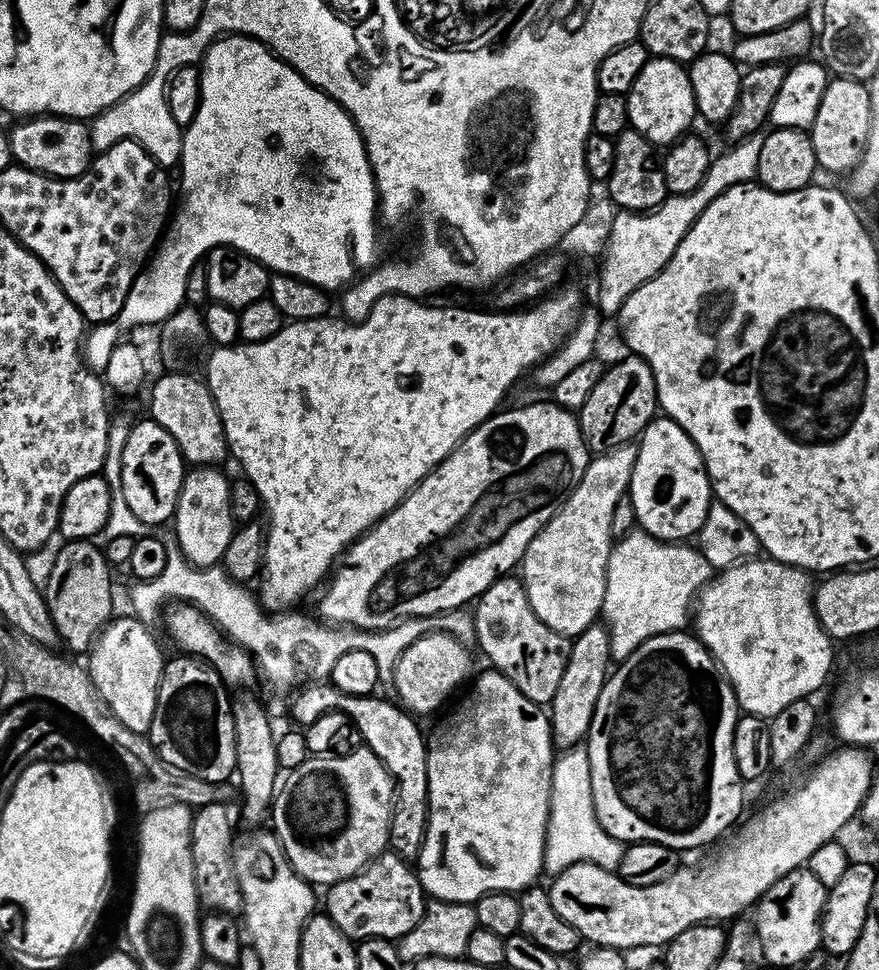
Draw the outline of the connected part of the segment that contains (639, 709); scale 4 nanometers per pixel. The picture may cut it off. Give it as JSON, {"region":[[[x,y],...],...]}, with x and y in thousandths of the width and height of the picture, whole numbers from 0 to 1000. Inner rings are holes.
{"region":[[[778,649],[767,651],[749,657],[745,664],[738,665],[730,673],[727,673],[712,685],[714,687],[709,693],[708,699],[702,700],[701,696],[693,696],[685,715],[680,715],[673,749],[667,760],[678,842],[683,851],[689,856],[692,863],[697,867],[711,866],[710,870],[714,872],[726,870],[729,867],[737,867],[770,876],[796,874],[800,870],[817,865],[833,848],[836,851],[843,844],[842,836],[846,833],[845,811],[848,809],[844,807],[835,777],[836,748],[840,741],[837,716],[833,710],[833,704],[820,693],[818,685],[807,674],[801,663],[791,655],[784,654],[782,656],[780,653],[782,651]]]}

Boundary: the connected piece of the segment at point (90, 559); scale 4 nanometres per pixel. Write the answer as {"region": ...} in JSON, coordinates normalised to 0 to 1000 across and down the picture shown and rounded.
{"region":[[[104,556],[73,559],[59,577],[55,603],[49,603],[48,609],[67,663],[73,663],[78,668],[78,673],[99,673],[109,663],[109,657],[123,646],[130,635],[127,590],[123,587],[123,577],[118,574],[117,567]]]}

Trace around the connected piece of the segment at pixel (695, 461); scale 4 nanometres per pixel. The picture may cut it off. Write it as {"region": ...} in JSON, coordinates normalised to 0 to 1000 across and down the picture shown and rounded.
{"region":[[[754,427],[747,428],[742,432],[726,451],[726,472],[721,476],[721,489],[719,490],[719,496],[714,498],[714,507],[717,508],[717,515],[719,511],[719,524],[724,527],[725,538],[722,539],[734,548],[737,548],[738,552],[754,559],[778,559],[783,557],[782,553],[785,553],[785,555],[791,554],[804,534],[805,524],[809,523],[812,516],[812,508],[805,494],[805,486],[801,484],[801,473],[796,471],[796,465],[792,462],[792,458],[780,447],[780,443],[776,443],[776,439],[771,439],[771,435],[767,435],[761,429]]]}

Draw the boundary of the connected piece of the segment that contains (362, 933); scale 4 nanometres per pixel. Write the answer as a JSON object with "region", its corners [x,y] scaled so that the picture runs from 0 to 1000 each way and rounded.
{"region":[[[438,876],[406,903],[394,905],[389,909],[377,912],[373,920],[366,924],[366,936],[371,943],[378,947],[380,955],[389,959],[397,969],[408,971],[411,969],[444,969],[454,970],[455,966],[466,963],[471,955],[476,955],[478,947],[482,945],[485,935],[485,921],[478,912],[474,896],[460,884],[451,878]]]}

